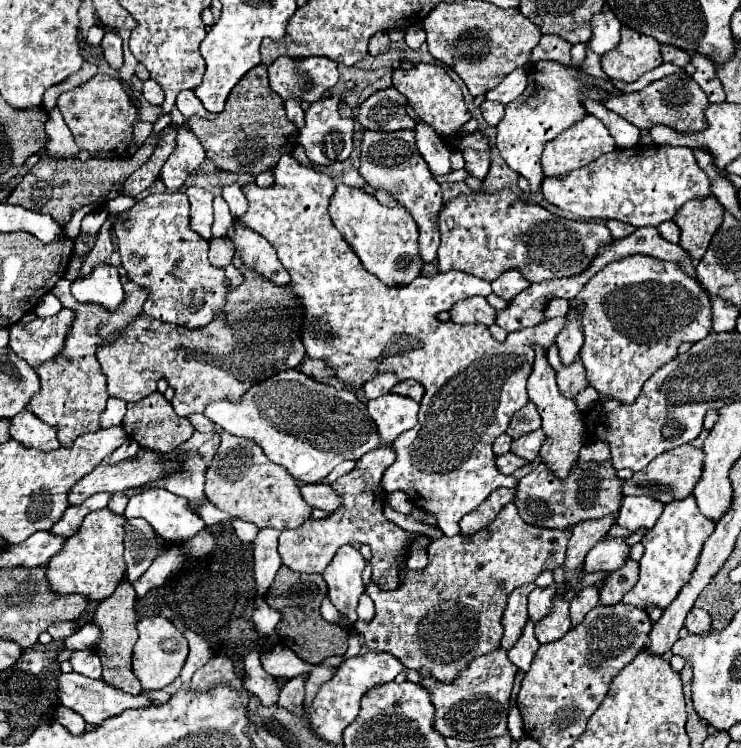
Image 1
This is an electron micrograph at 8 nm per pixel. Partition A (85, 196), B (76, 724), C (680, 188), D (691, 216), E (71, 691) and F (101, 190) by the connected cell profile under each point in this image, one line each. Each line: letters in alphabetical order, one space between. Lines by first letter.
A F
B
C
D
E

